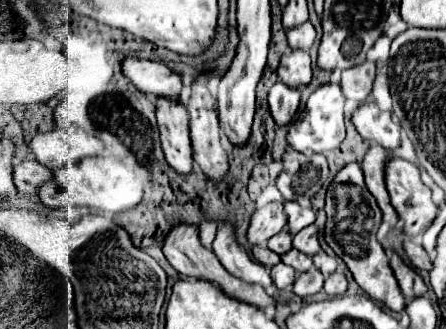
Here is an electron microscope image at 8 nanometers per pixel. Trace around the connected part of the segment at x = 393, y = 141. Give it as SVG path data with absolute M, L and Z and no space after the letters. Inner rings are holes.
M364 103L360 105L354 113L352 113L352 125L356 127L356 131L366 139L366 141L374 141L380 143L386 149L396 149L400 147L400 125L392 119L390 111L382 111L378 109L374 103Z

